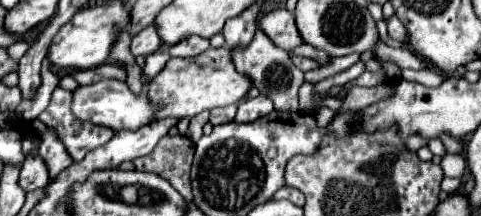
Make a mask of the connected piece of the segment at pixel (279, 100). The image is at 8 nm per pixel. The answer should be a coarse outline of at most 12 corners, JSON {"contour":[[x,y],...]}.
{"contour":[[260,29],[232,53],[280,113],[300,111],[304,73]]}

